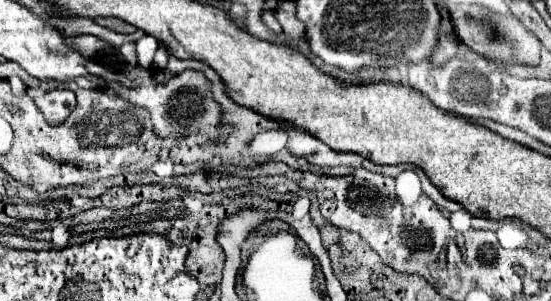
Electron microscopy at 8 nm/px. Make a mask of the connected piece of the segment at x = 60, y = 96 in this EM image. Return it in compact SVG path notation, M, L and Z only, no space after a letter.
M48 90L46 94L34 98L38 110L44 114L46 122L56 126L62 124L68 114L74 110L76 106L76 96L72 90Z

